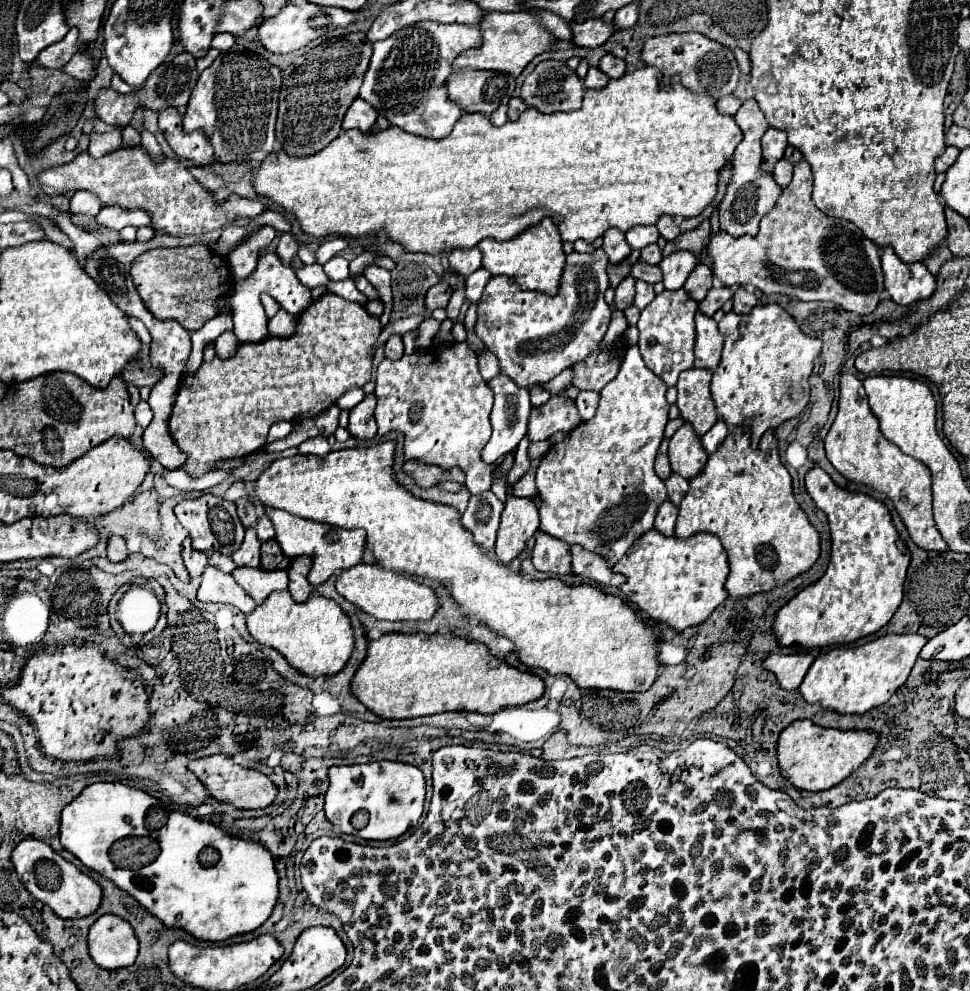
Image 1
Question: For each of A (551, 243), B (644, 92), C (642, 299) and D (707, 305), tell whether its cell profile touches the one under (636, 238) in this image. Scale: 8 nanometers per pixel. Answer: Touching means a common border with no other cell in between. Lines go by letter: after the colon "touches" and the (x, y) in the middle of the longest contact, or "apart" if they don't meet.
A: apart
B: touches (640, 224)
C: apart
D: apart

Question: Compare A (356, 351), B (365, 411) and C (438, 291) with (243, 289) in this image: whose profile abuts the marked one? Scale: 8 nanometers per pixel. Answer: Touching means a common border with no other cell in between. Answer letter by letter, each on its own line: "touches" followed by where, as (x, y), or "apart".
A: touches (255, 341)
B: apart
C: apart

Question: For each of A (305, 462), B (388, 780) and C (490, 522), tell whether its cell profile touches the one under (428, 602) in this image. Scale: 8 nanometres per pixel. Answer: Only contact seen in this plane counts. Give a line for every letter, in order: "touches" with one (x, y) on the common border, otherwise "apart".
A: touches (394, 570)
B: apart
C: apart

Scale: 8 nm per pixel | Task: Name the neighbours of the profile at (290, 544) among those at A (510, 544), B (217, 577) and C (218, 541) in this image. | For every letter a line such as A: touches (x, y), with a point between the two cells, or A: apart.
A: apart
B: apart
C: apart

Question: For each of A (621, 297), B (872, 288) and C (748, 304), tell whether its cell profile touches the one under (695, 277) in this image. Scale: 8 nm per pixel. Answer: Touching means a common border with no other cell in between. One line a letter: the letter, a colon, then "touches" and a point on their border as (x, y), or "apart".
A: apart
B: touches (711, 270)
C: apart

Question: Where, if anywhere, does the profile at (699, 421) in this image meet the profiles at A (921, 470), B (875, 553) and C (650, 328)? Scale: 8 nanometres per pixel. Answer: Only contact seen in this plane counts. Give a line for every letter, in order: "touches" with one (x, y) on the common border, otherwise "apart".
A: apart
B: apart
C: touches (682, 372)

